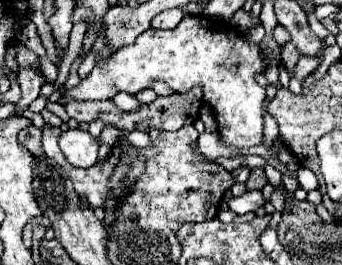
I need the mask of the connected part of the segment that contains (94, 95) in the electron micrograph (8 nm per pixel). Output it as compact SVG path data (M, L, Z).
M184 16L174 30L148 28L144 34L140 34L140 38L136 38L132 46L124 46L116 54L112 54L106 66L96 66L86 78L80 80L78 86L68 88L64 92L64 98L58 98L58 104L72 102L72 100L106 100L106 98L114 98L118 92L136 94L144 88L150 88L154 80L164 80L176 92L186 92L196 84L202 84L204 102L208 102L214 110L222 144L228 148L250 148L264 142L262 102L266 96L264 96L264 88L254 80L254 74L262 72L264 68L266 64L262 60L258 44L248 42L240 32L232 30L230 24L216 22L204 16Z

